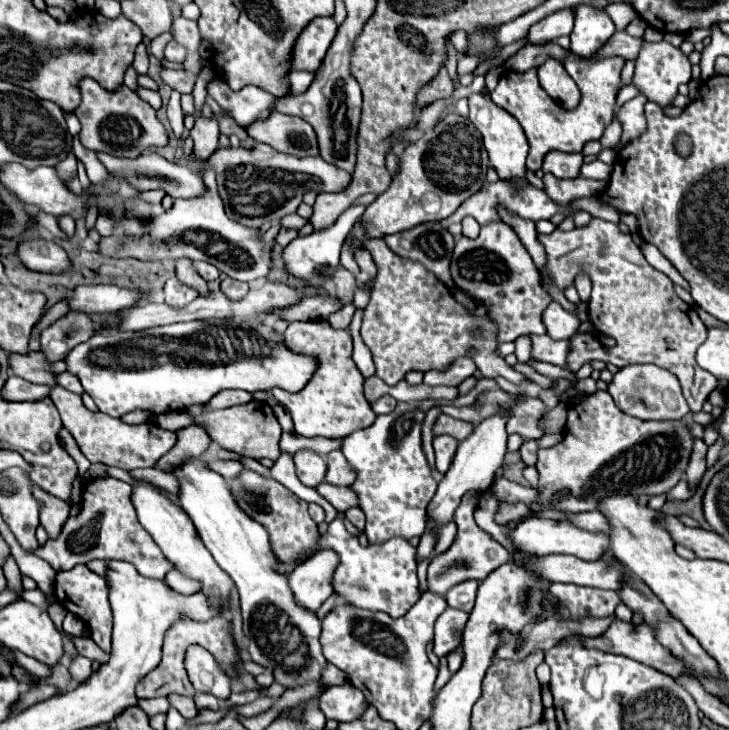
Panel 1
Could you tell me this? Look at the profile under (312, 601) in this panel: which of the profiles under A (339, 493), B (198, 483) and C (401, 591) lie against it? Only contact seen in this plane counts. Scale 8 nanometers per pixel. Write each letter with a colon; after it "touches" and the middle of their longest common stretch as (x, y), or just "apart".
A: apart
B: touches (295, 598)
C: touches (336, 564)

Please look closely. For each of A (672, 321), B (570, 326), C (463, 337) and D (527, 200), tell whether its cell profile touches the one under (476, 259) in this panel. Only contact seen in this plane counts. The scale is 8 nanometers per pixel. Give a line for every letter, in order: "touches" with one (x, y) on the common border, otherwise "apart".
A: touches (541, 280)
B: touches (541, 316)
C: touches (495, 327)
D: touches (491, 222)

